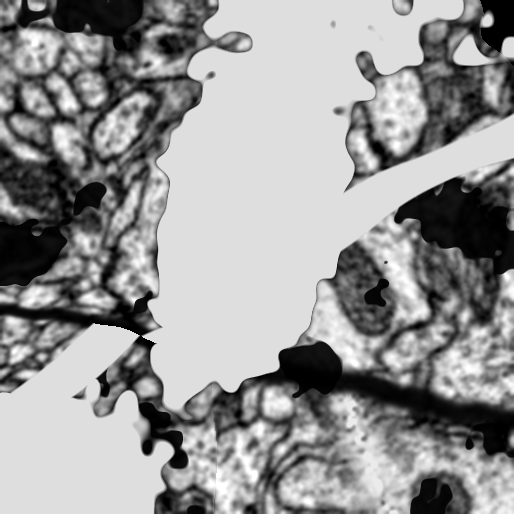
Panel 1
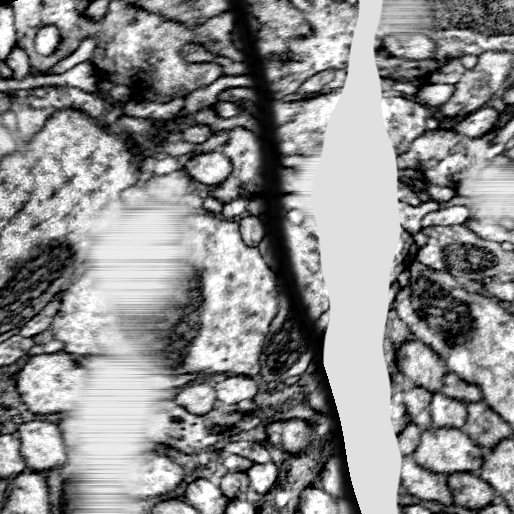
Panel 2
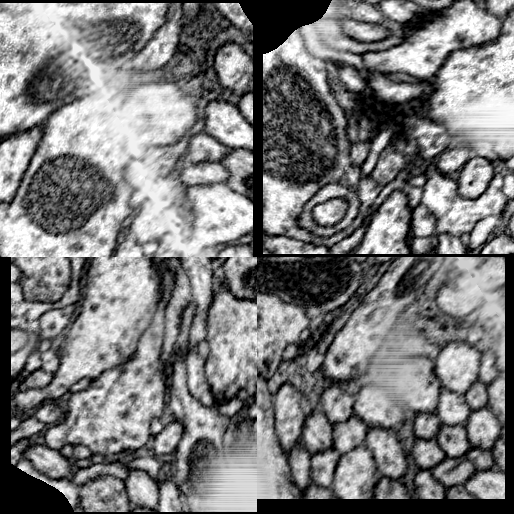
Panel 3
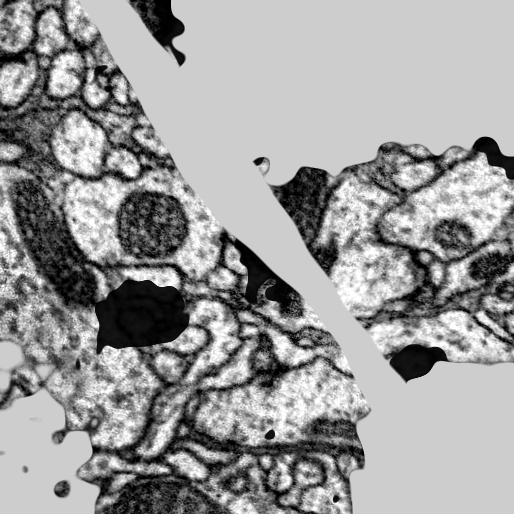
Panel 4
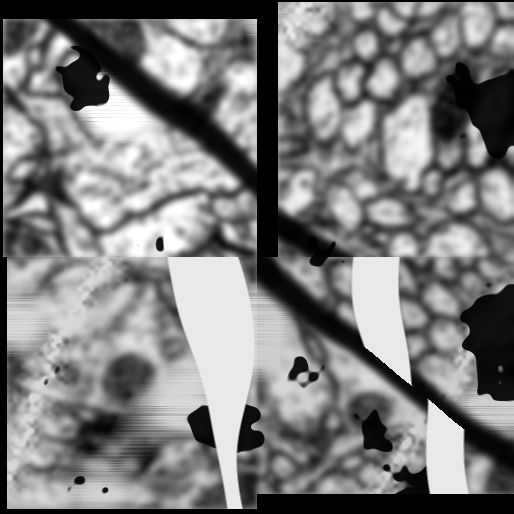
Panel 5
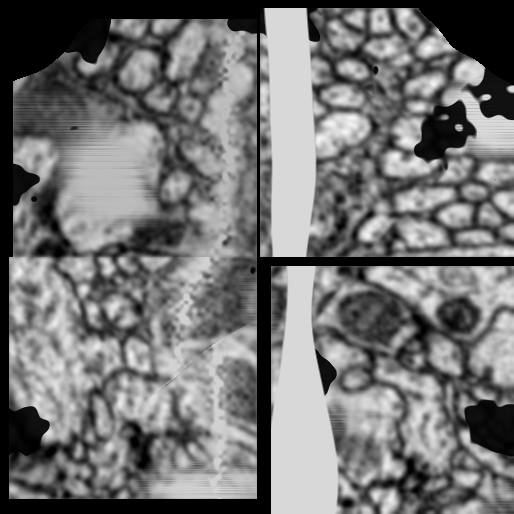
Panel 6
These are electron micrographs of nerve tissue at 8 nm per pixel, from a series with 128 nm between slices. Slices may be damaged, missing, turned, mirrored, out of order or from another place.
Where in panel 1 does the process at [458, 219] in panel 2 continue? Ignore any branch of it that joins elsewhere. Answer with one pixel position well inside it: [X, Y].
[103, 299]

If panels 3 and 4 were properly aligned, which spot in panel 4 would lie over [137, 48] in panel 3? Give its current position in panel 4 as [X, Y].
[27, 167]

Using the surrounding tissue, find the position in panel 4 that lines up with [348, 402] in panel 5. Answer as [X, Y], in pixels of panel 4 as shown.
[473, 244]

